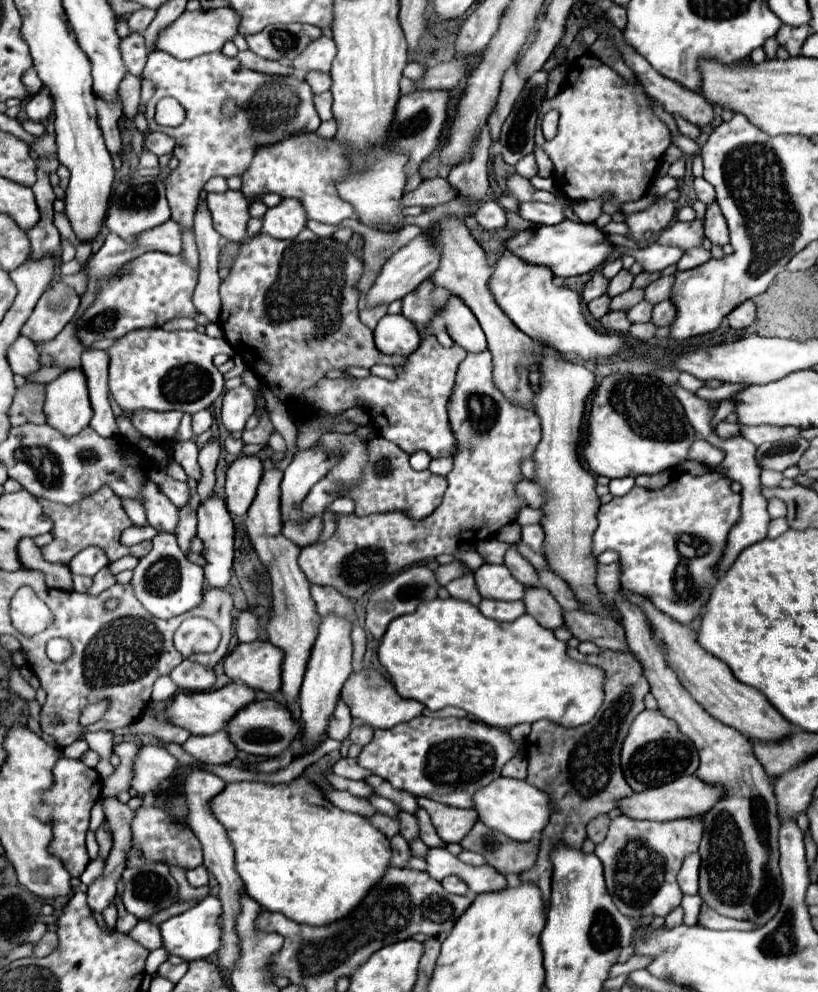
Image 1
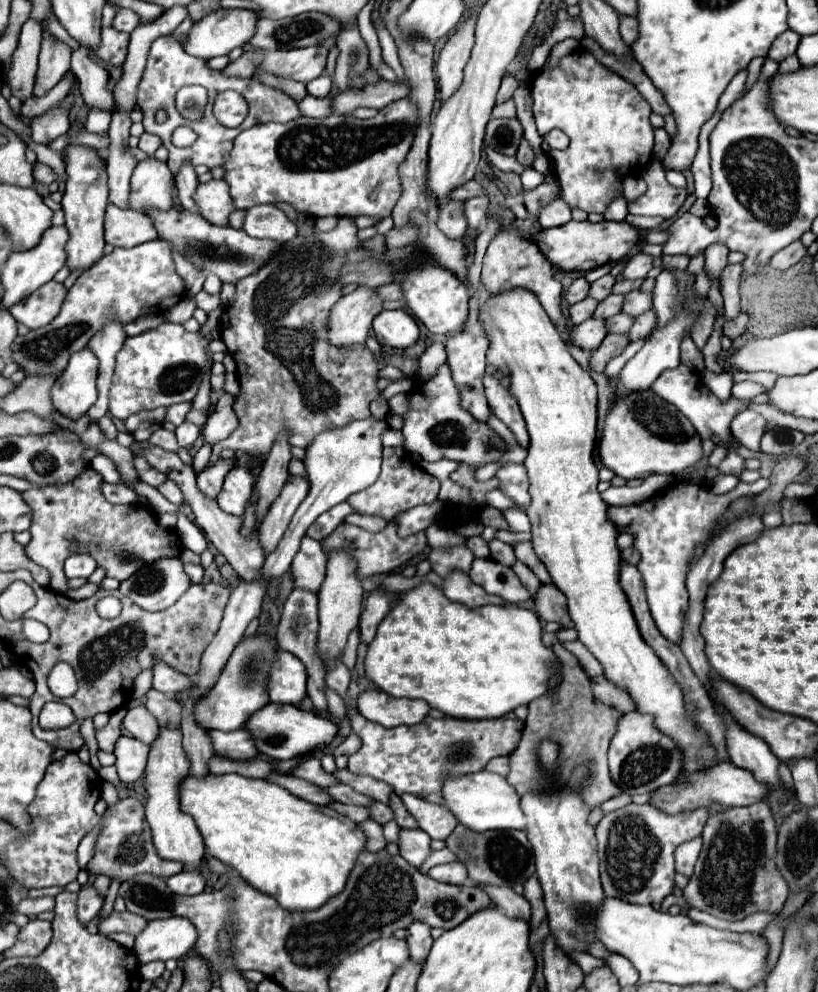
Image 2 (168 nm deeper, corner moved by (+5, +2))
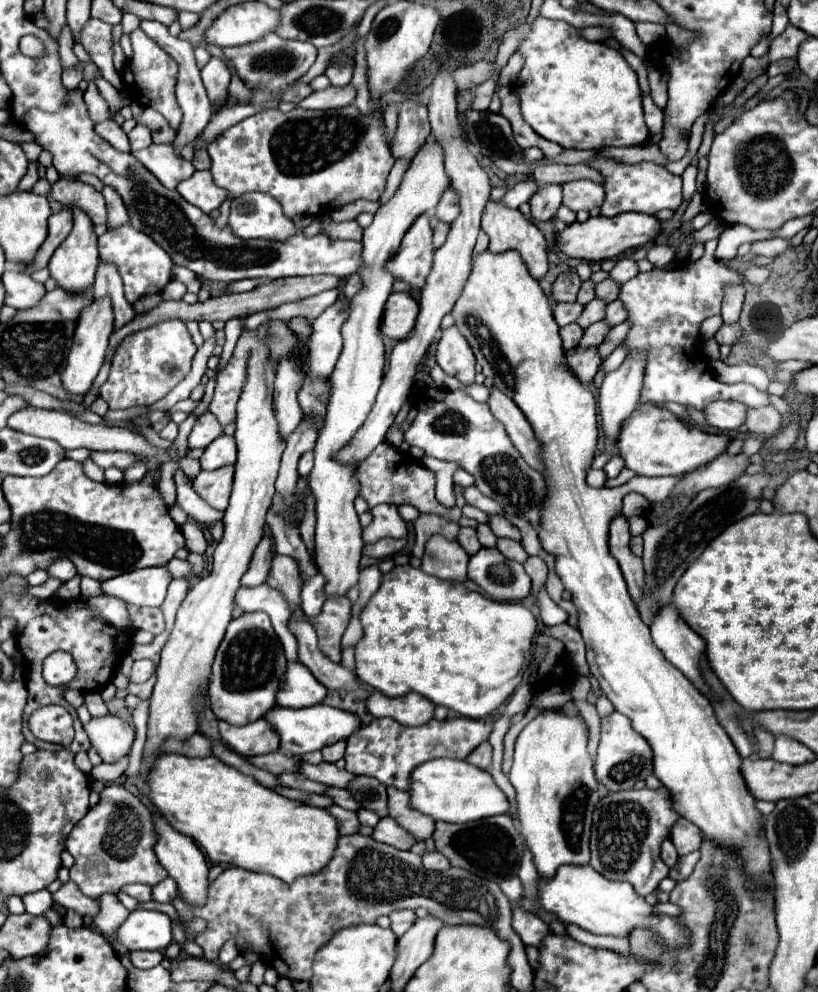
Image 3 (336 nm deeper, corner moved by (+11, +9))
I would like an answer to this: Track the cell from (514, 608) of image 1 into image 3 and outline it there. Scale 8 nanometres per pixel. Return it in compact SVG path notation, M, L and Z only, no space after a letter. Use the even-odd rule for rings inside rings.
M435 535L427 541L421 569L443 581L465 585L469 581L465 571L465 559L469 559L469 555L459 543L451 543L441 535Z

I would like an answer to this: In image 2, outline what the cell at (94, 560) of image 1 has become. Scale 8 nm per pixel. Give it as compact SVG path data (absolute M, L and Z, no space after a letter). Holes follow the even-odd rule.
M73 554L65 560L65 576L67 578L89 578L95 572L97 564L89 554Z

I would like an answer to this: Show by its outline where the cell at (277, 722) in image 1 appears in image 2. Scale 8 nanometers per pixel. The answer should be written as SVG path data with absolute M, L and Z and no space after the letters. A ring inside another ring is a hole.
M267 704L265 708L255 712L247 720L245 730L249 730L253 734L255 744L261 754L275 758L275 760L291 760L291 758L303 756L311 750L323 750L325 746L329 746L335 740L339 726L337 726L337 722L333 722L333 718L329 718L325 714L305 712L305 710L299 710L297 706L289 706L289 704Z

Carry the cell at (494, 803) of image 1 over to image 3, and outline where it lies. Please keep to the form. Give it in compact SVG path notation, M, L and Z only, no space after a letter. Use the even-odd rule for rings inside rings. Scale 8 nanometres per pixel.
M433 759L419 765L411 775L411 803L417 811L447 823L471 823L491 815L509 813L511 807L489 771L459 759Z

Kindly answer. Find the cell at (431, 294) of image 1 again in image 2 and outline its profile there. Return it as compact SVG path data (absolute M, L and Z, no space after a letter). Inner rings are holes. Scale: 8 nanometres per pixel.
M385 284L385 286L377 286L375 294L383 300L403 300L401 288L397 284Z

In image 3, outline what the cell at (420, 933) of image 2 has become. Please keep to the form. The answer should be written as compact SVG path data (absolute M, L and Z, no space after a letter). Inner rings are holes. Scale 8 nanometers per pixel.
M403 909L403 911L395 911L395 913L391 913L389 919L391 919L391 931L393 931L397 937L403 937L405 931L417 921L417 915L415 915L413 911Z

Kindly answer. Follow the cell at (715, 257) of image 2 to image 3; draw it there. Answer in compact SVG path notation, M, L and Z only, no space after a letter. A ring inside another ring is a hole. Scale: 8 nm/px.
M727 285L725 287L723 305L721 305L721 315L723 315L725 323L735 323L739 319L743 295L745 295L745 289L741 285Z

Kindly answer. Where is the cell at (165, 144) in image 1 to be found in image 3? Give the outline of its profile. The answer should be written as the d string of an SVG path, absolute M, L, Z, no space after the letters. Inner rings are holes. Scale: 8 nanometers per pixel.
M137 123L137 125L129 131L129 141L131 141L131 151L149 147L149 145L151 145L151 131L149 131L143 123Z

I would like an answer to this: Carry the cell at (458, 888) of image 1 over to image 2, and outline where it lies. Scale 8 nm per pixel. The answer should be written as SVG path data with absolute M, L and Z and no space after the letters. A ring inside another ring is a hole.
M449 862L449 864L439 864L433 866L429 870L429 876L439 880L439 882L447 882L447 884L465 884L467 882L467 870L465 866L461 866L461 862Z

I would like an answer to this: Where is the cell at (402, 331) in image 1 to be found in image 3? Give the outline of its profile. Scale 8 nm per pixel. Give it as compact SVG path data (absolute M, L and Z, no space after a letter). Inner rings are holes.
M391 293L385 303L381 333L395 341L405 339L415 327L417 313L419 313L419 305L409 293Z

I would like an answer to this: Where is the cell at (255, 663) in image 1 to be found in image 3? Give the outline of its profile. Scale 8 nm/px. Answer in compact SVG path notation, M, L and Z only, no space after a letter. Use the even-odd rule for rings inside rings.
M289 661L283 681L277 691L277 703L289 709L311 707L323 701L327 689L315 681L311 671L303 667L299 661Z

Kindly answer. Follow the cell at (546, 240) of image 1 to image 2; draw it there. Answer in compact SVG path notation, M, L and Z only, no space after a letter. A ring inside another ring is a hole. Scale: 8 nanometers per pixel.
M567 222L563 226L557 228L549 228L543 230L541 234L537 234L533 240L537 242L537 246L541 246L543 254L549 258L549 262L561 270L593 270L599 268L607 262L619 262L621 258L625 258L629 254L629 250L639 242L639 234L641 230L623 222Z

